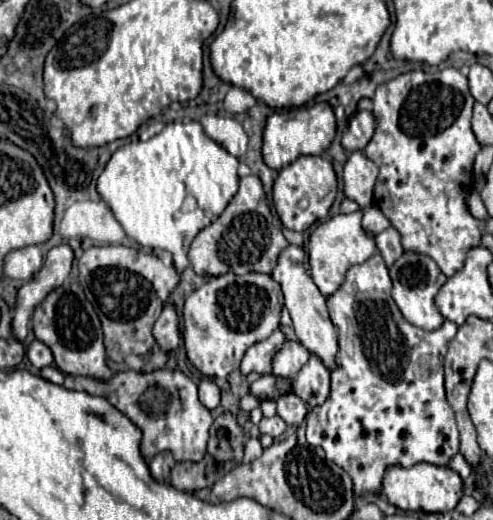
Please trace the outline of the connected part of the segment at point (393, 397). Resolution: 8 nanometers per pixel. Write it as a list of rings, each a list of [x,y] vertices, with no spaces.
[[[380,253],[366,263],[354,265],[346,273],[342,287],[326,299],[330,319],[338,329],[336,373],[332,377],[332,391],[324,405],[314,407],[306,423],[306,439],[326,451],[326,457],[340,465],[354,483],[354,493],[380,493],[382,473],[390,465],[410,467],[416,463],[432,463],[448,467],[450,459],[460,453],[460,435],[454,411],[444,395],[444,355],[448,341],[456,335],[458,325],[444,321],[436,331],[424,331],[404,319],[392,299],[392,281]]]

